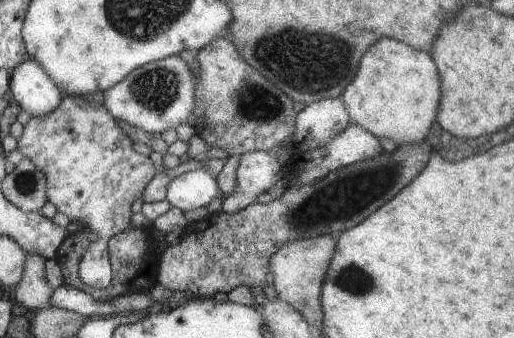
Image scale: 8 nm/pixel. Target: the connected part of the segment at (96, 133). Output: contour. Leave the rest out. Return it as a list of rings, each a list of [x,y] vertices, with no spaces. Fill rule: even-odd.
[[[63,95],[58,105],[46,115],[32,116],[23,125],[22,135],[17,139],[16,149],[22,158],[29,159],[42,171],[45,179],[45,198],[70,222],[80,221],[83,229],[96,232],[96,241],[89,243],[80,258],[77,272],[82,283],[92,287],[106,287],[112,277],[109,264],[107,241],[117,233],[131,226],[130,204],[140,198],[142,189],[156,173],[148,156],[132,150],[133,141],[118,127],[115,119],[104,106],[94,107],[81,96]]]

